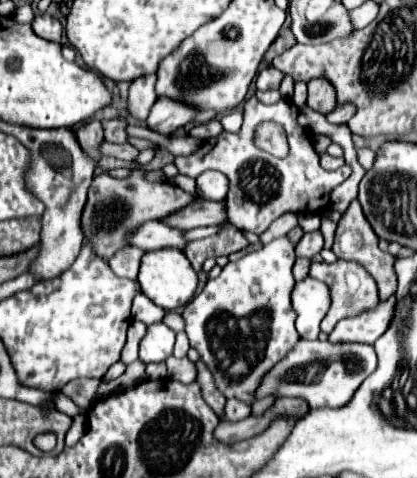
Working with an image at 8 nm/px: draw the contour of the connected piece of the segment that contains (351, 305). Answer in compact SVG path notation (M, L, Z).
M336 260L334 264L326 264L326 262L312 262L310 266L310 276L322 280L328 284L330 292L332 292L332 310L328 310L326 318L322 320L322 332L330 334L334 330L334 324L342 318L350 318L350 316L358 316L358 312L368 312L370 308L376 308L378 304L378 288L374 278L362 268L362 264L352 262L352 260Z

